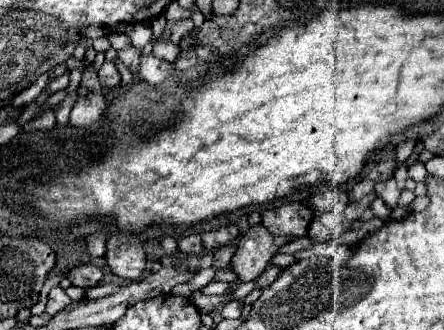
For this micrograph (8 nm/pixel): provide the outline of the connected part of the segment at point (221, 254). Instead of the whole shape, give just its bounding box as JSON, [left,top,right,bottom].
[212,245,236,269]

